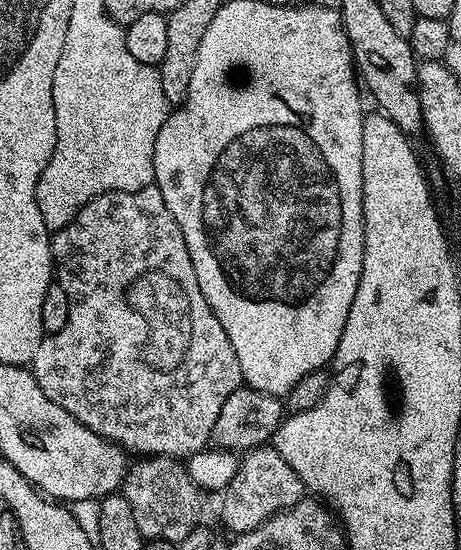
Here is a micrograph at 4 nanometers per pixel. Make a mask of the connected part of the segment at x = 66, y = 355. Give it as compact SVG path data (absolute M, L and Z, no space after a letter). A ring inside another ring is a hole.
M154 185L150 187L143 187L142 193L138 193L136 191L136 205L104 205L104 203L108 203L108 198L105 195L99 195L97 199L94 199L94 205L87 204L80 210L82 213L82 217L79 217L80 223L76 225L76 227L72 227L70 225L70 229L62 228L60 231L55 232L55 235L58 237L58 245L52 245L52 251L58 251L59 255L64 255L64 263L68 265L68 267L72 267L72 269L78 269L80 265L86 265L86 271L88 271L88 267L92 267L88 273L100 273L100 279L102 279L102 283L104 283L104 275L108 275L108 273L112 273L112 279L108 279L106 277L106 285L124 285L127 286L127 283L131 282L136 275L140 274L140 271L151 270L152 267L156 267L156 265L164 265L164 267L168 267L168 272L171 272L172 275L176 276L176 279L180 279L180 283L183 283L185 291L188 291L189 298L192 299L192 303L190 303L190 307L186 307L186 311L184 311L184 307L180 309L180 307L170 307L172 311L158 311L158 315L162 313L162 315L170 315L170 317L188 317L188 319L184 319L184 321L147 321L141 322L135 318L132 313L126 313L126 321L124 321L124 325L122 325L122 335L120 335L120 339L124 339L124 335L126 333L132 333L132 335L138 335L138 337L134 337L134 343L136 343L136 339L140 339L140 341L144 341L144 345L148 345L146 341L148 341L148 333L150 333L150 327L158 327L158 329L162 329L162 331L156 331L156 345L154 345L154 351L152 351L152 357L148 355L148 359L152 359L152 367L150 367L150 371L148 371L148 367L144 367L144 369L140 369L138 367L138 363L140 361L136 361L142 353L140 351L136 351L136 349L130 349L130 345L128 347L120 347L118 345L118 363L114 361L114 363L108 363L108 373L106 373L106 377L112 377L110 381L106 379L104 383L90 383L90 379L88 377L92 377L92 375L88 375L88 373L84 373L82 371L82 367L80 367L80 363L76 361L76 355L74 355L74 349L76 349L76 345L70 341L70 343L66 343L66 341L62 341L59 339L59 335L64 335L64 331L68 331L68 327L72 327L72 318L66 317L66 325L62 325L62 329L58 329L58 333L54 333L52 335L52 343L48 343L45 339L40 340L40 347L36 350L36 356L32 358L32 362L30 364L30 370L33 375L36 376L36 380L38 381L38 385L42 389L42 393L46 394L46 397L50 397L50 401L54 401L58 405L62 405L62 409L66 409L66 413L70 413L75 417L75 419L80 420L81 423L84 423L88 429L93 431L94 433L98 433L104 439L109 439L111 443L116 443L119 439L124 439L124 450L128 453L133 453L132 451L140 451L136 453L143 453L145 456L151 457L154 455L165 455L168 458L179 458L186 459L189 455L194 454L194 452L198 452L203 450L210 442L211 435L214 427L214 423L218 419L219 410L222 409L223 402L226 401L227 397L230 397L230 393L234 391L234 389L240 387L243 384L243 379L241 377L241 366L238 364L237 353L234 352L234 347L230 343L230 339L226 335L226 331L222 328L222 323L218 321L216 317L214 317L213 311L209 307L209 303L206 302L205 298L202 297L201 287L198 285L197 274L194 271L193 262L190 261L190 249L186 249L186 241L182 237L182 229L178 225L178 221L170 221L170 217L166 217L166 207L162 207L162 203L166 203L166 201L160 201L162 198L162 193L156 188ZM162 227L168 227L168 233L166 233L166 237L156 237L154 239L154 233L152 231L158 231L158 229L162 229ZM126 241L140 241L140 243L136 243L136 251L132 251L132 253L128 253L128 251L124 251L124 249L120 249L120 247L124 247L124 243ZM162 241L164 241L164 245L166 245L166 241L170 243L170 251L164 251L162 253ZM44 367L48 367L48 379L52 379L52 383L44 383ZM56 375L64 375L64 387L60 387L60 383L56 383Z

